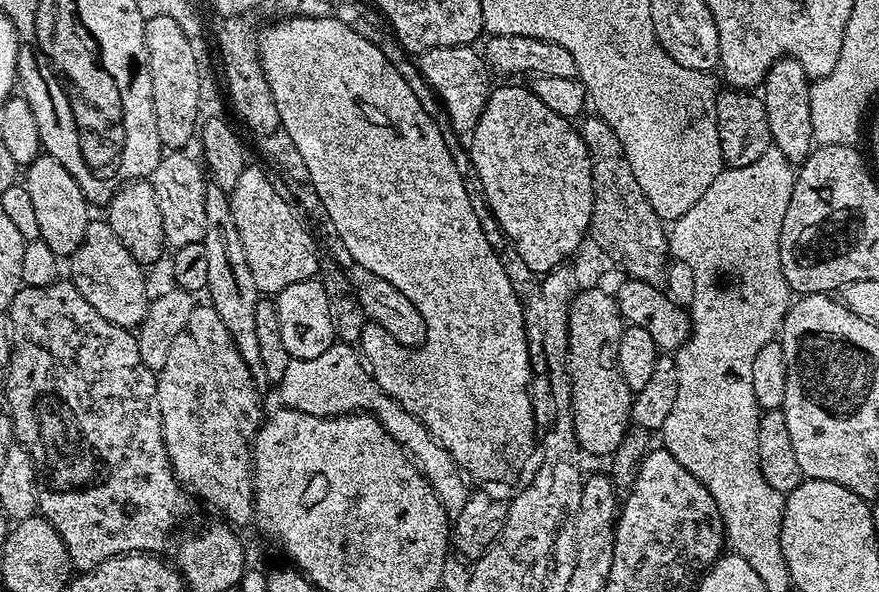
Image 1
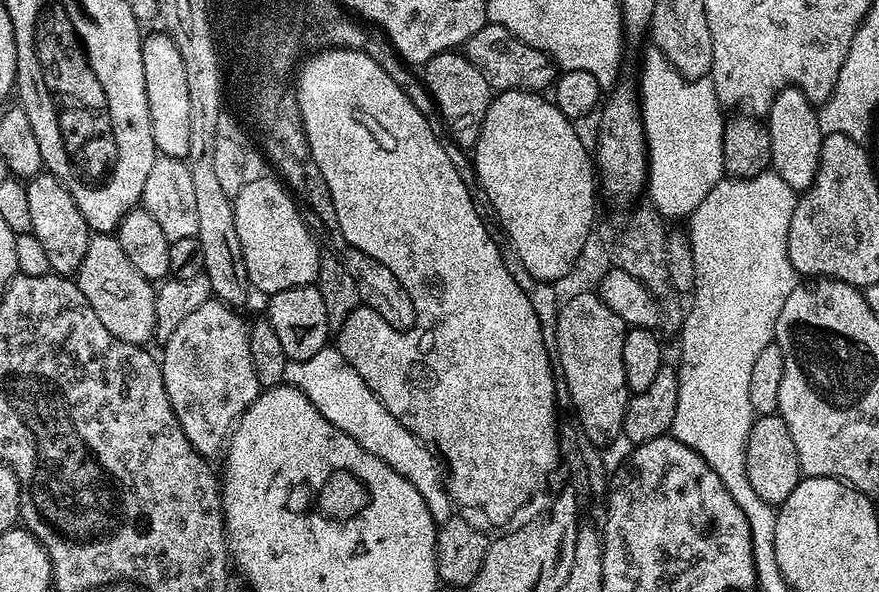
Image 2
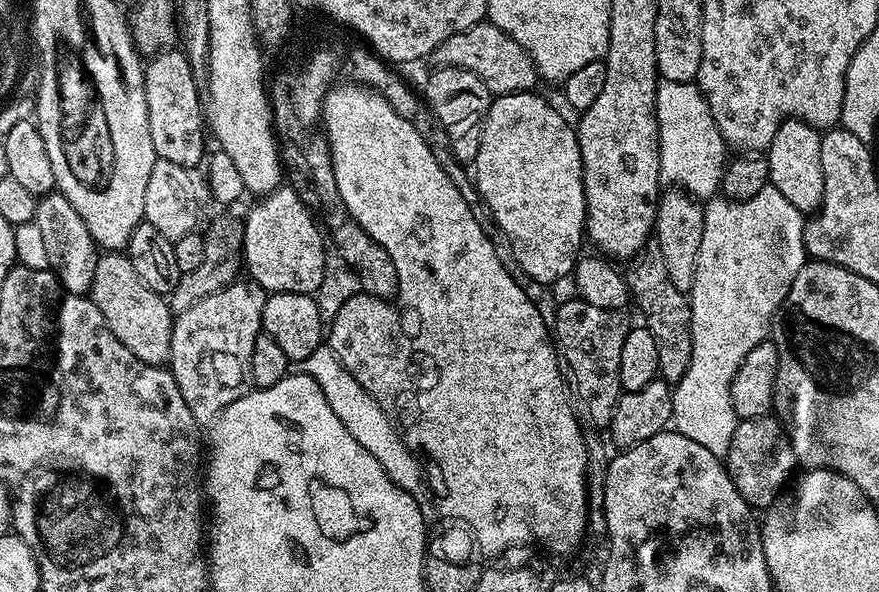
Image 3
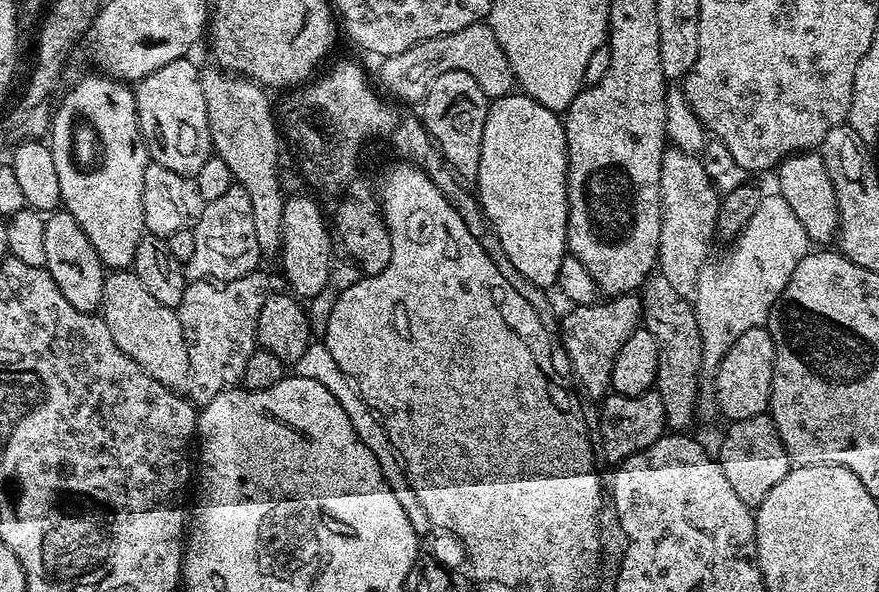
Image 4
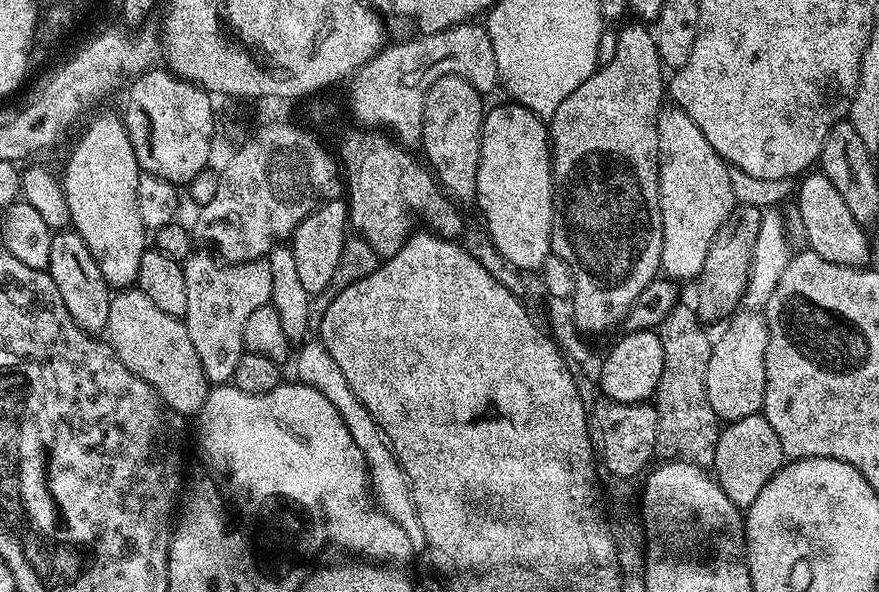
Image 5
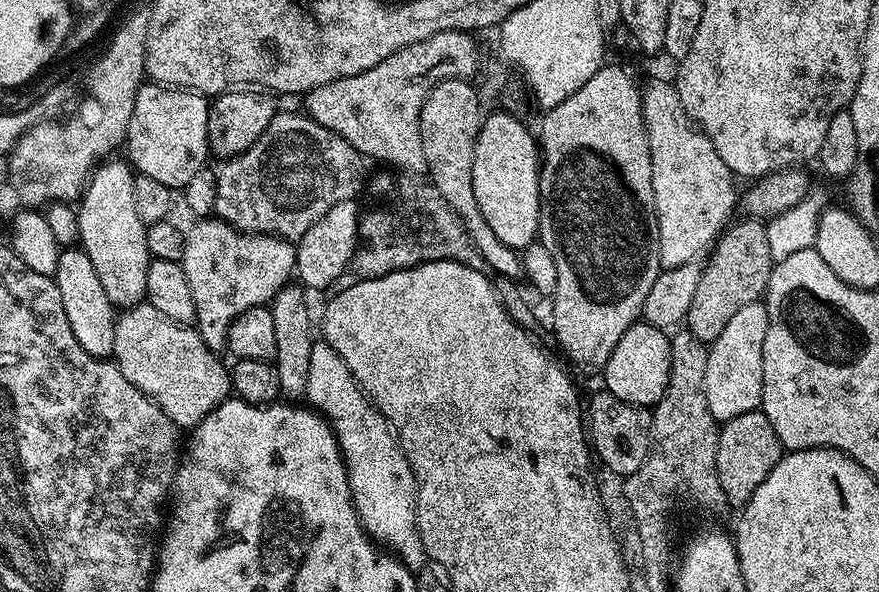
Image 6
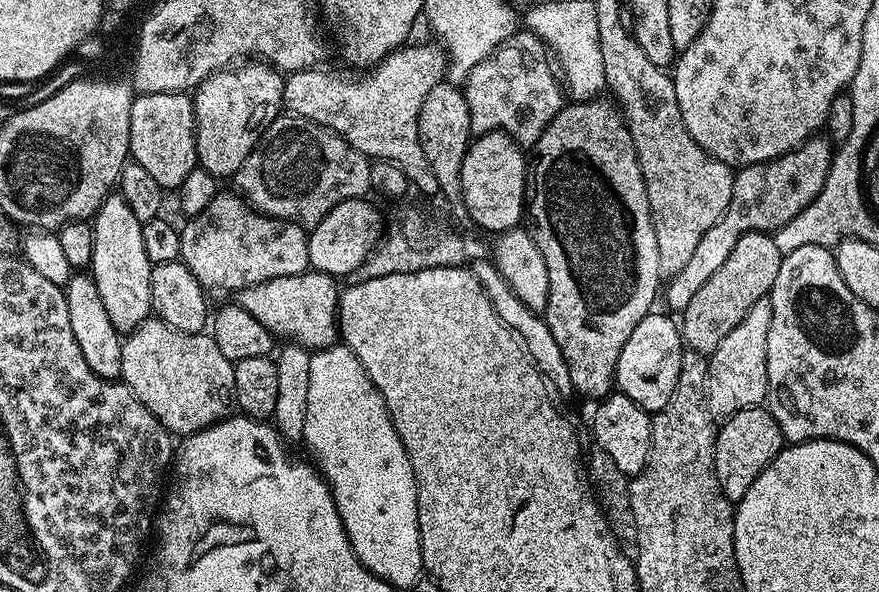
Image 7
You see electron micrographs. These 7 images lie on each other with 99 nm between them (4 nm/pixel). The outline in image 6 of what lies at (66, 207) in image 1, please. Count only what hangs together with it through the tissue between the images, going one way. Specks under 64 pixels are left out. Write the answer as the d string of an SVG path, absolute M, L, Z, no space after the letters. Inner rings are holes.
M68 246L61 251L54 279L58 286L58 294L62 294L62 306L66 309L70 330L74 330L74 338L78 338L78 346L82 346L82 350L86 350L88 354L101 358L111 357L118 312L110 298L106 298L106 290L102 290L102 282L98 282L98 273L83 248Z

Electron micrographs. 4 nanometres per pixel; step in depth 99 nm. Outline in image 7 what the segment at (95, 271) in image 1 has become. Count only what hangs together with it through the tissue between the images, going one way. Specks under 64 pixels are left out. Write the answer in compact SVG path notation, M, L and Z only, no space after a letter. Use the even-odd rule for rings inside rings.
M149 318L123 337L120 380L158 418L173 437L193 436L233 415L235 363L218 350L218 342L204 332L186 334L166 322Z

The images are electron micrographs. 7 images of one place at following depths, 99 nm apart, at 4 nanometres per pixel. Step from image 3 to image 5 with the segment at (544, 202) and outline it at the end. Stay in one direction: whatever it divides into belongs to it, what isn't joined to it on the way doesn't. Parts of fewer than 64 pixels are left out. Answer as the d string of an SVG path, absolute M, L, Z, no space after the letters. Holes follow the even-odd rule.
M515 102L489 107L484 114L480 135L478 158L478 190L475 207L484 215L483 227L487 229L494 246L514 267L543 269L546 258L552 255L552 219L554 218L554 186L552 185L552 145L550 128L541 117L535 116L526 106Z

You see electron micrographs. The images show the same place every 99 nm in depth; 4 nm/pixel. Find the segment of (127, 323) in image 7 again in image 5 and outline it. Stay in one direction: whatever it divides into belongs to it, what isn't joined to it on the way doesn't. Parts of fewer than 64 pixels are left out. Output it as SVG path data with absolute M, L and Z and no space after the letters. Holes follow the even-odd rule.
M97 111L88 129L76 140L76 145L68 152L68 161L64 164L62 183L66 194L66 206L70 206L71 227L86 242L86 250L94 254L102 278L106 278L109 289L123 290L133 287L138 278L138 266L142 263L142 254L150 244L150 233L142 226L142 217L138 214L138 178L141 171L134 154L134 146L124 129L124 121L112 112Z

